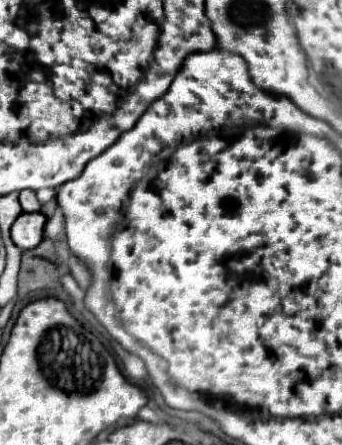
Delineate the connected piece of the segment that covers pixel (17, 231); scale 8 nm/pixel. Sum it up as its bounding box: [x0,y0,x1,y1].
[12,212,46,250]

